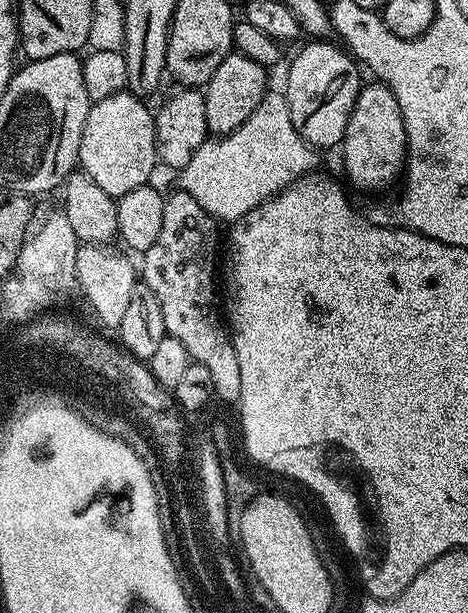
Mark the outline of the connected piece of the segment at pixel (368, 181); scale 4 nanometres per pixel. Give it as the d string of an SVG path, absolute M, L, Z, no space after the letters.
M380 80L366 81L355 100L355 108L351 108L351 120L347 120L347 132L339 147L341 158L345 161L345 174L349 177L350 187L358 186L361 190L385 190L393 181L402 177L405 169L407 153L407 136L403 124L403 112L399 112L399 100L395 100L395 92Z

